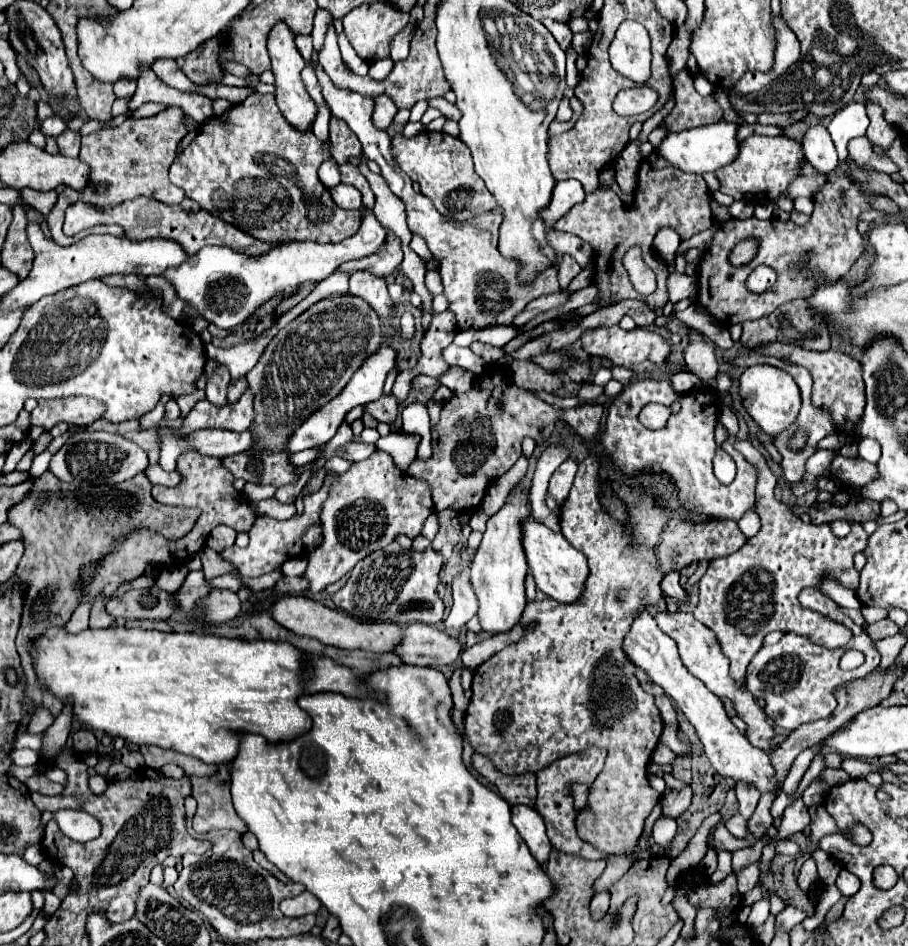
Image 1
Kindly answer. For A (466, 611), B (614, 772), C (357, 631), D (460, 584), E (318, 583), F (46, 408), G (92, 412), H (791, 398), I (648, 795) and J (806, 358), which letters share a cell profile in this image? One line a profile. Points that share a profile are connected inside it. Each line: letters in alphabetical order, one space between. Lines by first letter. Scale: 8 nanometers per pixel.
A D
B I
C
E
F G
H
J

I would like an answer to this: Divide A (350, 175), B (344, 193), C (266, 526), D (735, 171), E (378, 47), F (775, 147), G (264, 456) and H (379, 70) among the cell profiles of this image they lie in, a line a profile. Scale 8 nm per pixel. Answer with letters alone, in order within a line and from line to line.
A
B
C
D F
E
G
H

